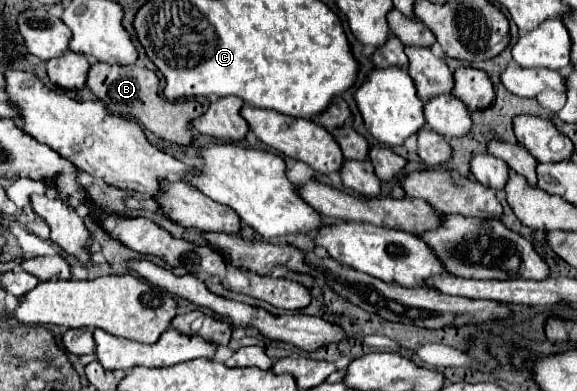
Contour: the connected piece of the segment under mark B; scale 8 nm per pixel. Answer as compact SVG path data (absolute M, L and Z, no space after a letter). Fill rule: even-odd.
M93 62L87 72L89 90L105 104L111 114L121 114L125 118L135 118L143 128L151 130L155 136L175 142L175 144L191 144L193 134L187 130L193 118L203 114L203 106L197 100L185 102L169 102L159 96L159 80L155 72L147 70L139 62L133 66L117 66L105 62Z

